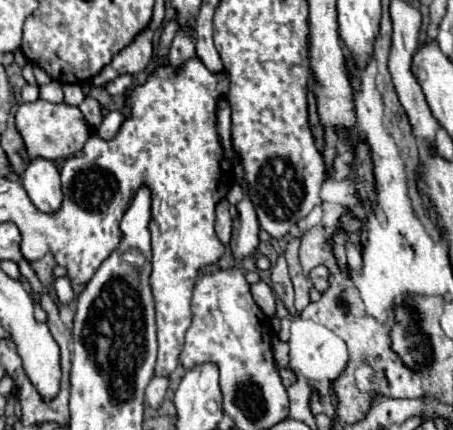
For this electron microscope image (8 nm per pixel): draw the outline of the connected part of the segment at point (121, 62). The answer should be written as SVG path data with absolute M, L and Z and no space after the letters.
M145 29L143 33L139 33L135 37L135 41L131 45L127 45L127 49L119 51L113 57L113 61L97 77L91 79L91 85L103 87L105 83L117 79L123 73L135 75L147 67L151 57L153 57L153 31Z

